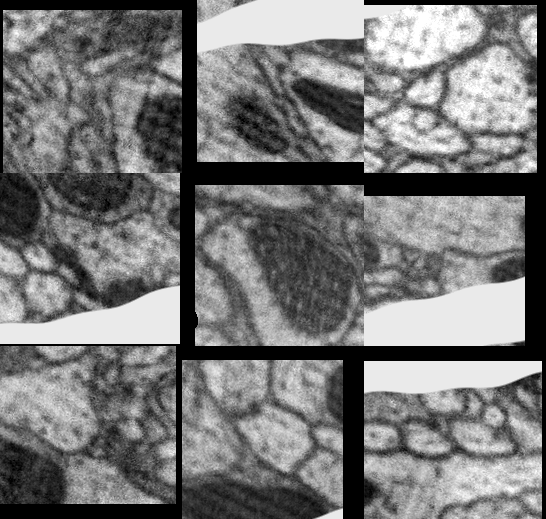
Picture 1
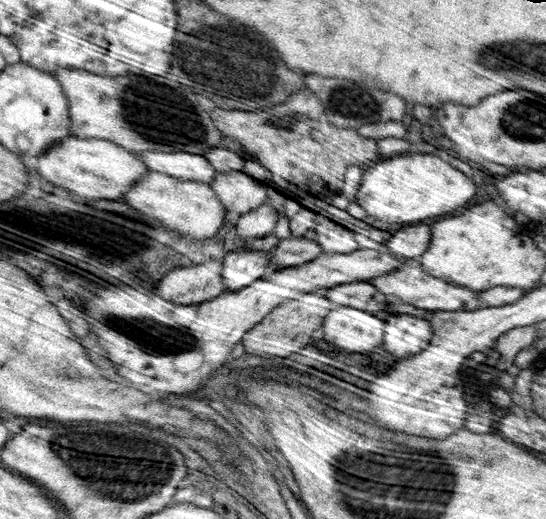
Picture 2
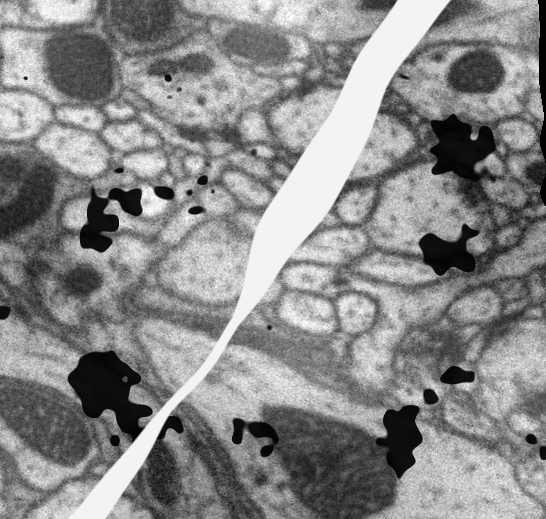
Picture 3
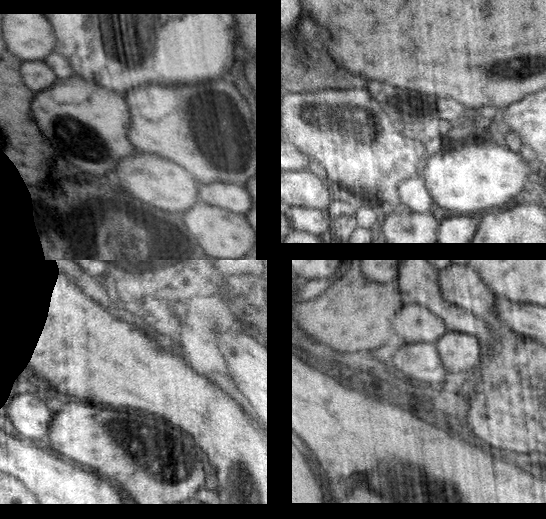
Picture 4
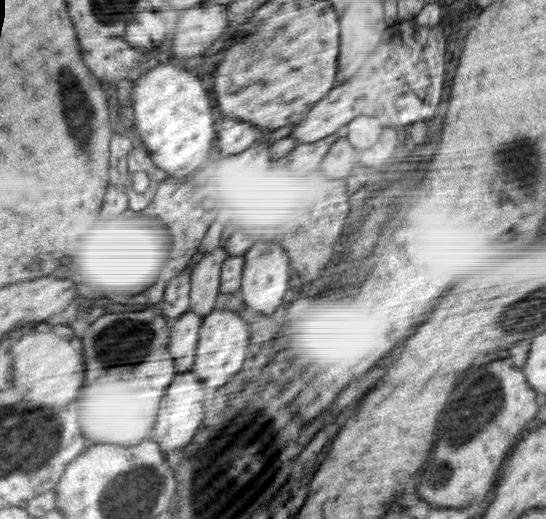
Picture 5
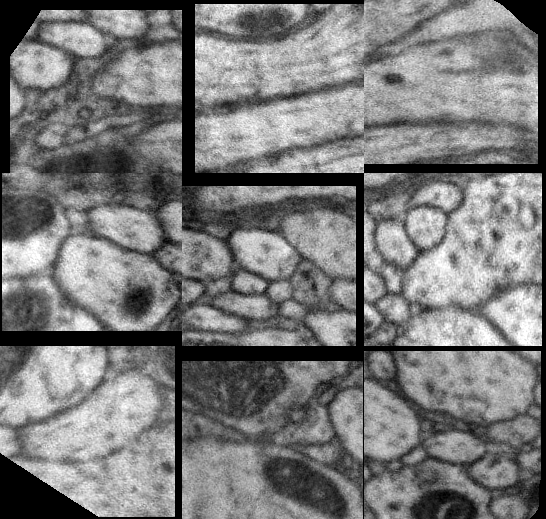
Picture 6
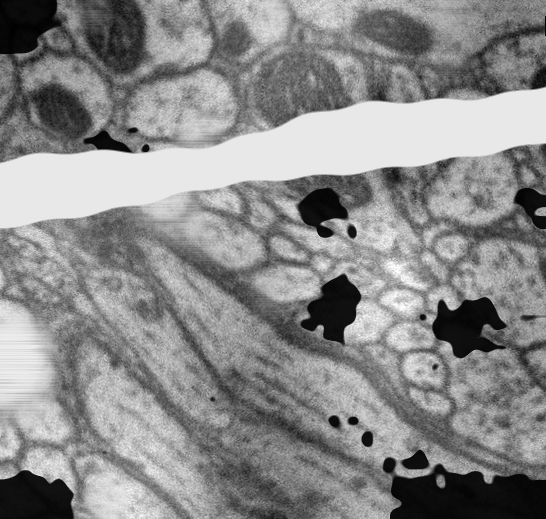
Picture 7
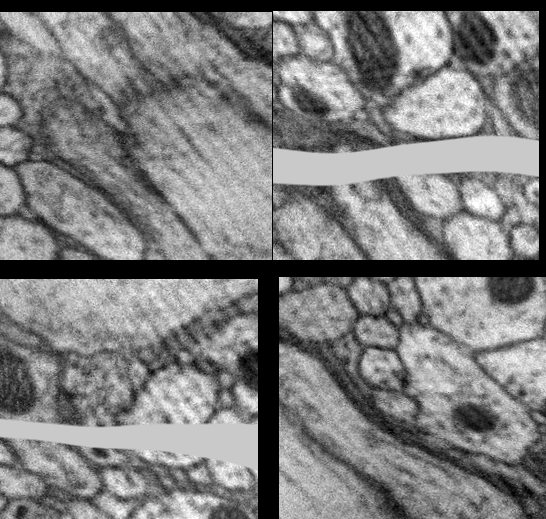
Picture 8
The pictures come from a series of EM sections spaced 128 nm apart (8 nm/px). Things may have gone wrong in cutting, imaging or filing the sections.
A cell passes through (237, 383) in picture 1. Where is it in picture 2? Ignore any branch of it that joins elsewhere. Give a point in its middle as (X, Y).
(21, 101)

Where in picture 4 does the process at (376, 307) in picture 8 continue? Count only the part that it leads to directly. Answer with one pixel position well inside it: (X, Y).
(379, 264)

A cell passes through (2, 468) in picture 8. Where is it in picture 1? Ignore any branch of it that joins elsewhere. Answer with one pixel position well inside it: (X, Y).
(46, 294)

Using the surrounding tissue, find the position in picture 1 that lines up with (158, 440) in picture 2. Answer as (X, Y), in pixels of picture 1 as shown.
(347, 259)

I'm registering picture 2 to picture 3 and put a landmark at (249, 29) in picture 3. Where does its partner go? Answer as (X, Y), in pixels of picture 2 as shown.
(357, 90)

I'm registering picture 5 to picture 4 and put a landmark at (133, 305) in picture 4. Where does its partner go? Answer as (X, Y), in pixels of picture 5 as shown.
(314, 449)

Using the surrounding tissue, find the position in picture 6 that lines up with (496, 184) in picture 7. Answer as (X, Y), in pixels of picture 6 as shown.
(399, 440)

